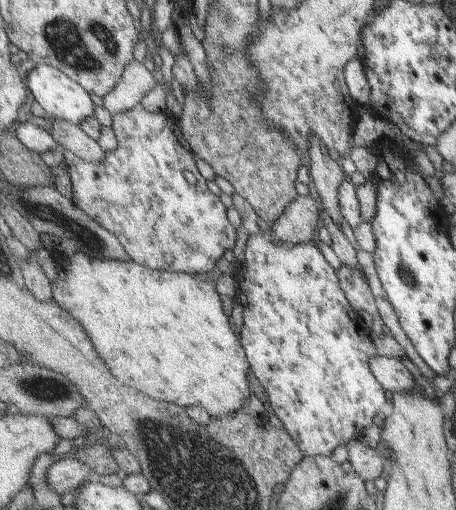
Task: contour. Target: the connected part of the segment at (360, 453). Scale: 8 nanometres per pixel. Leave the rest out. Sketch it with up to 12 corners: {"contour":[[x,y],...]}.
{"contour":[[359,438],[346,447],[351,468],[364,480],[385,473],[384,451]]}

